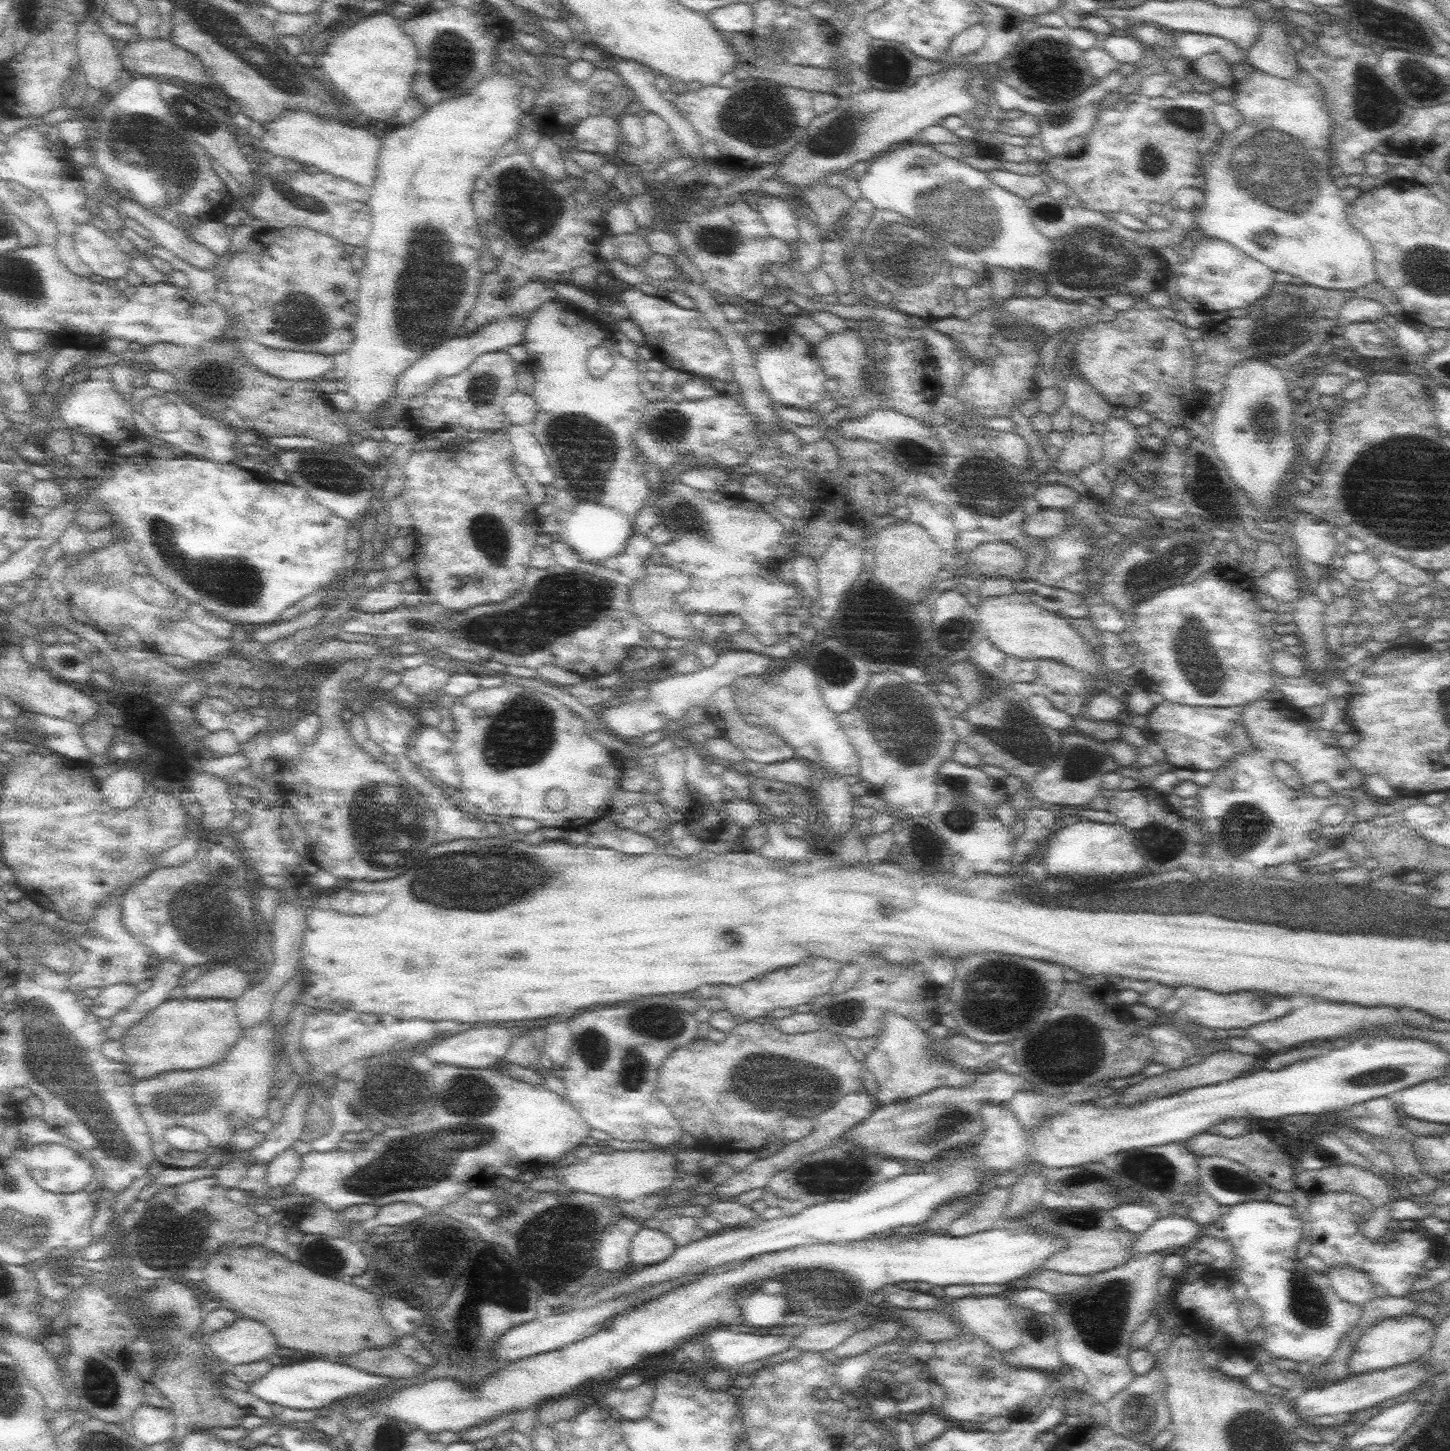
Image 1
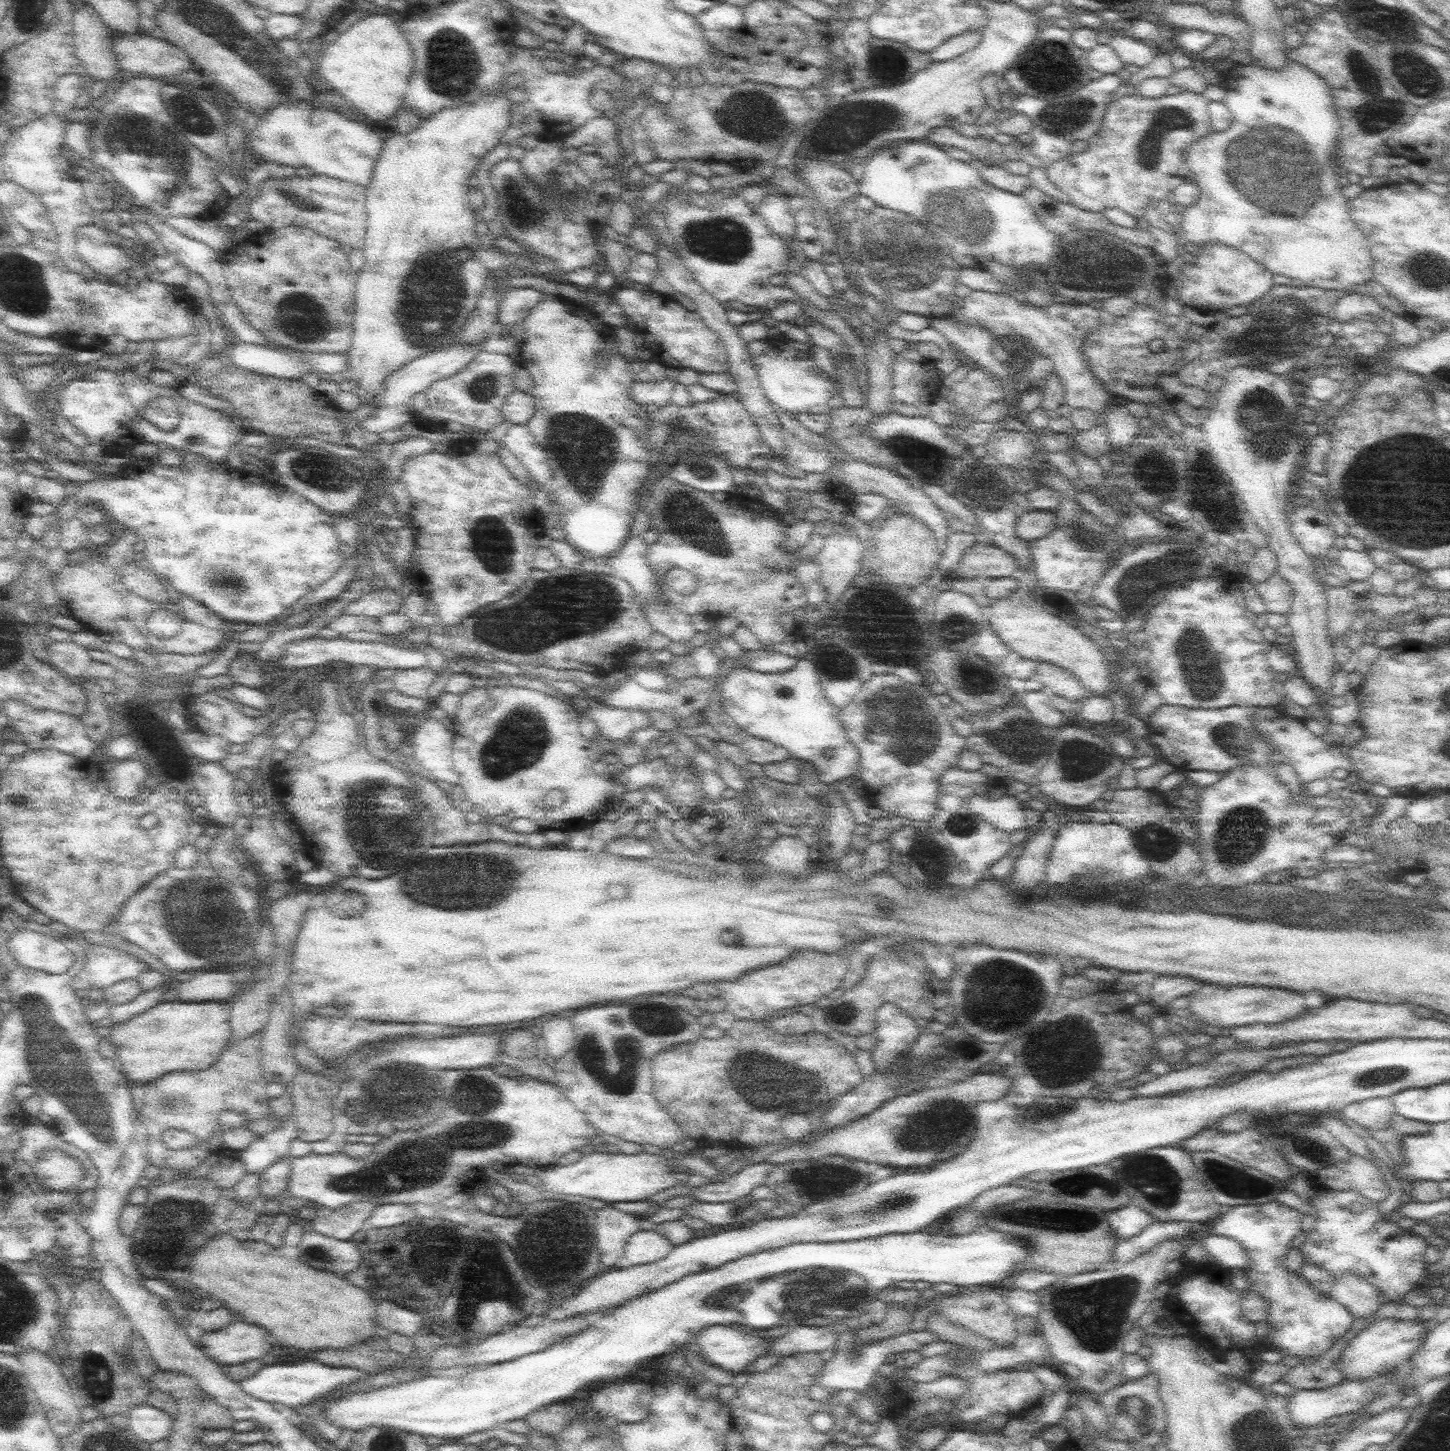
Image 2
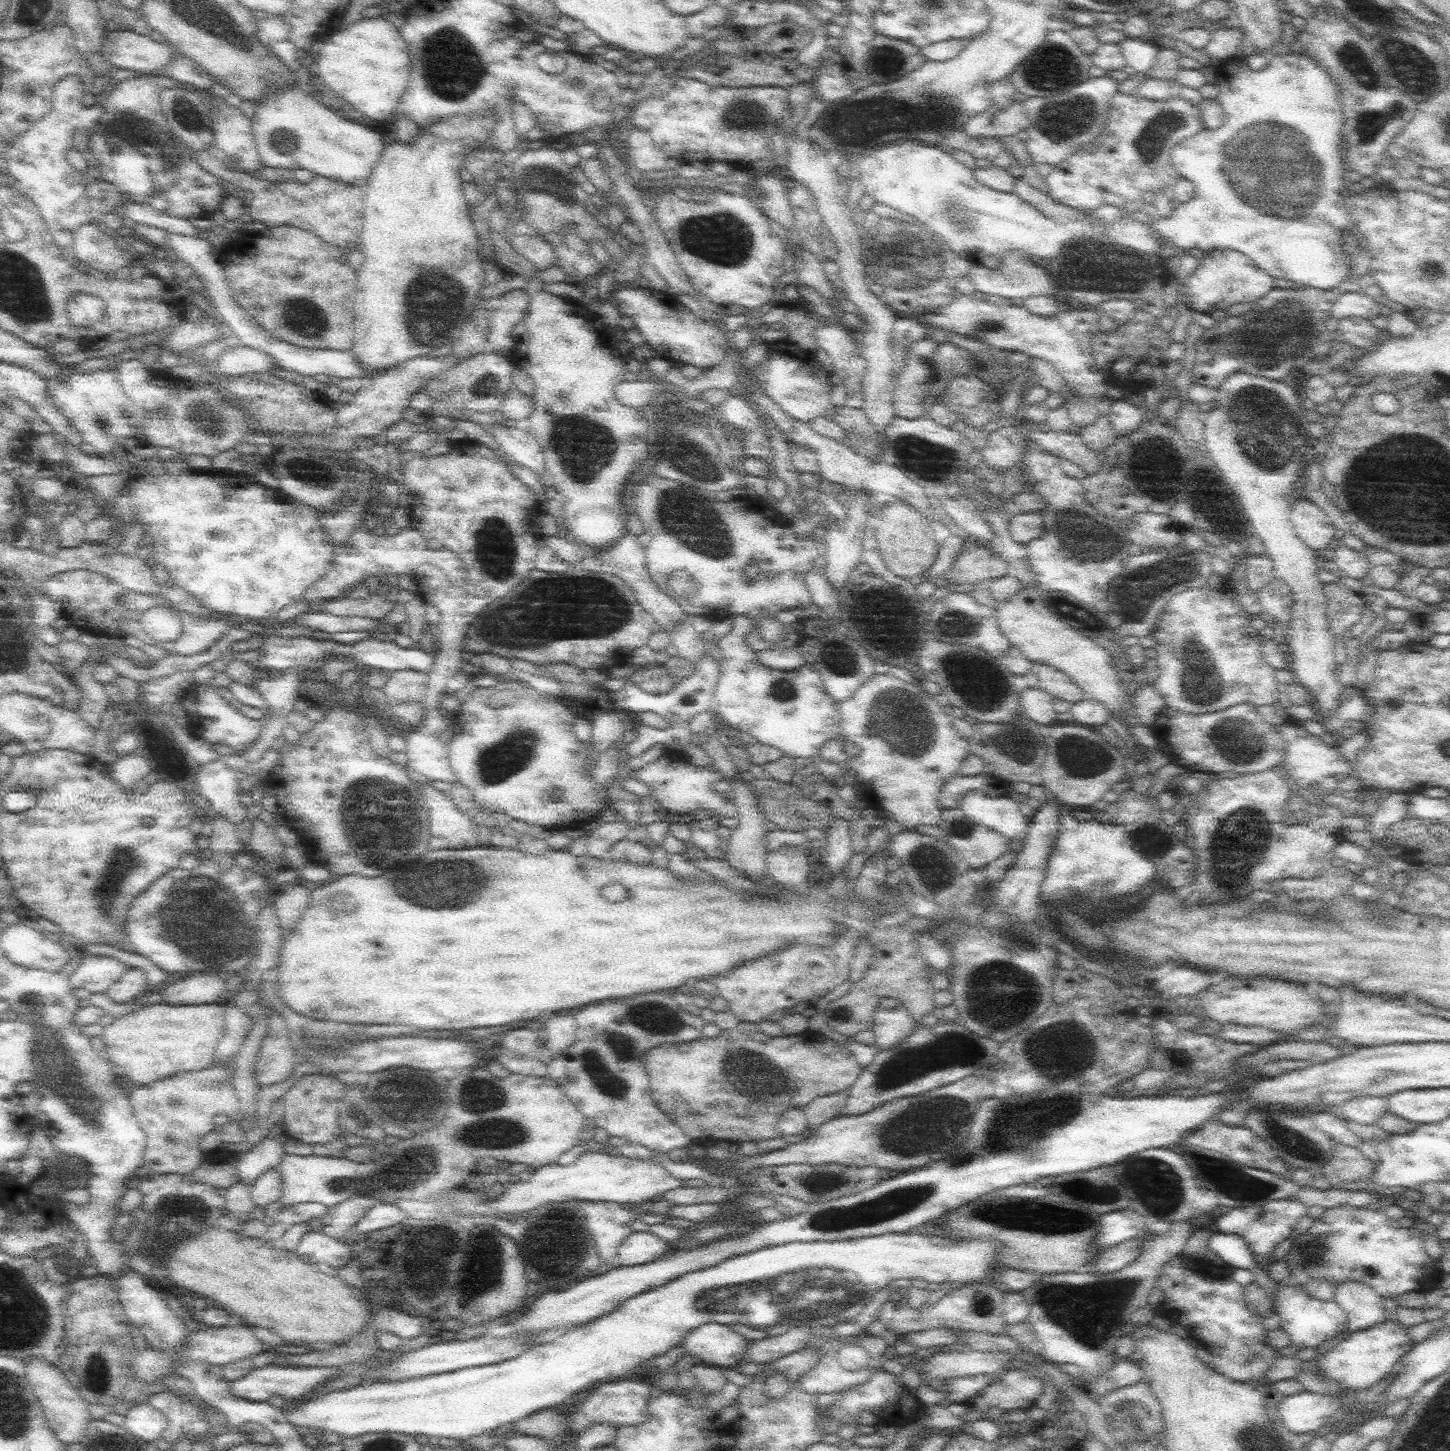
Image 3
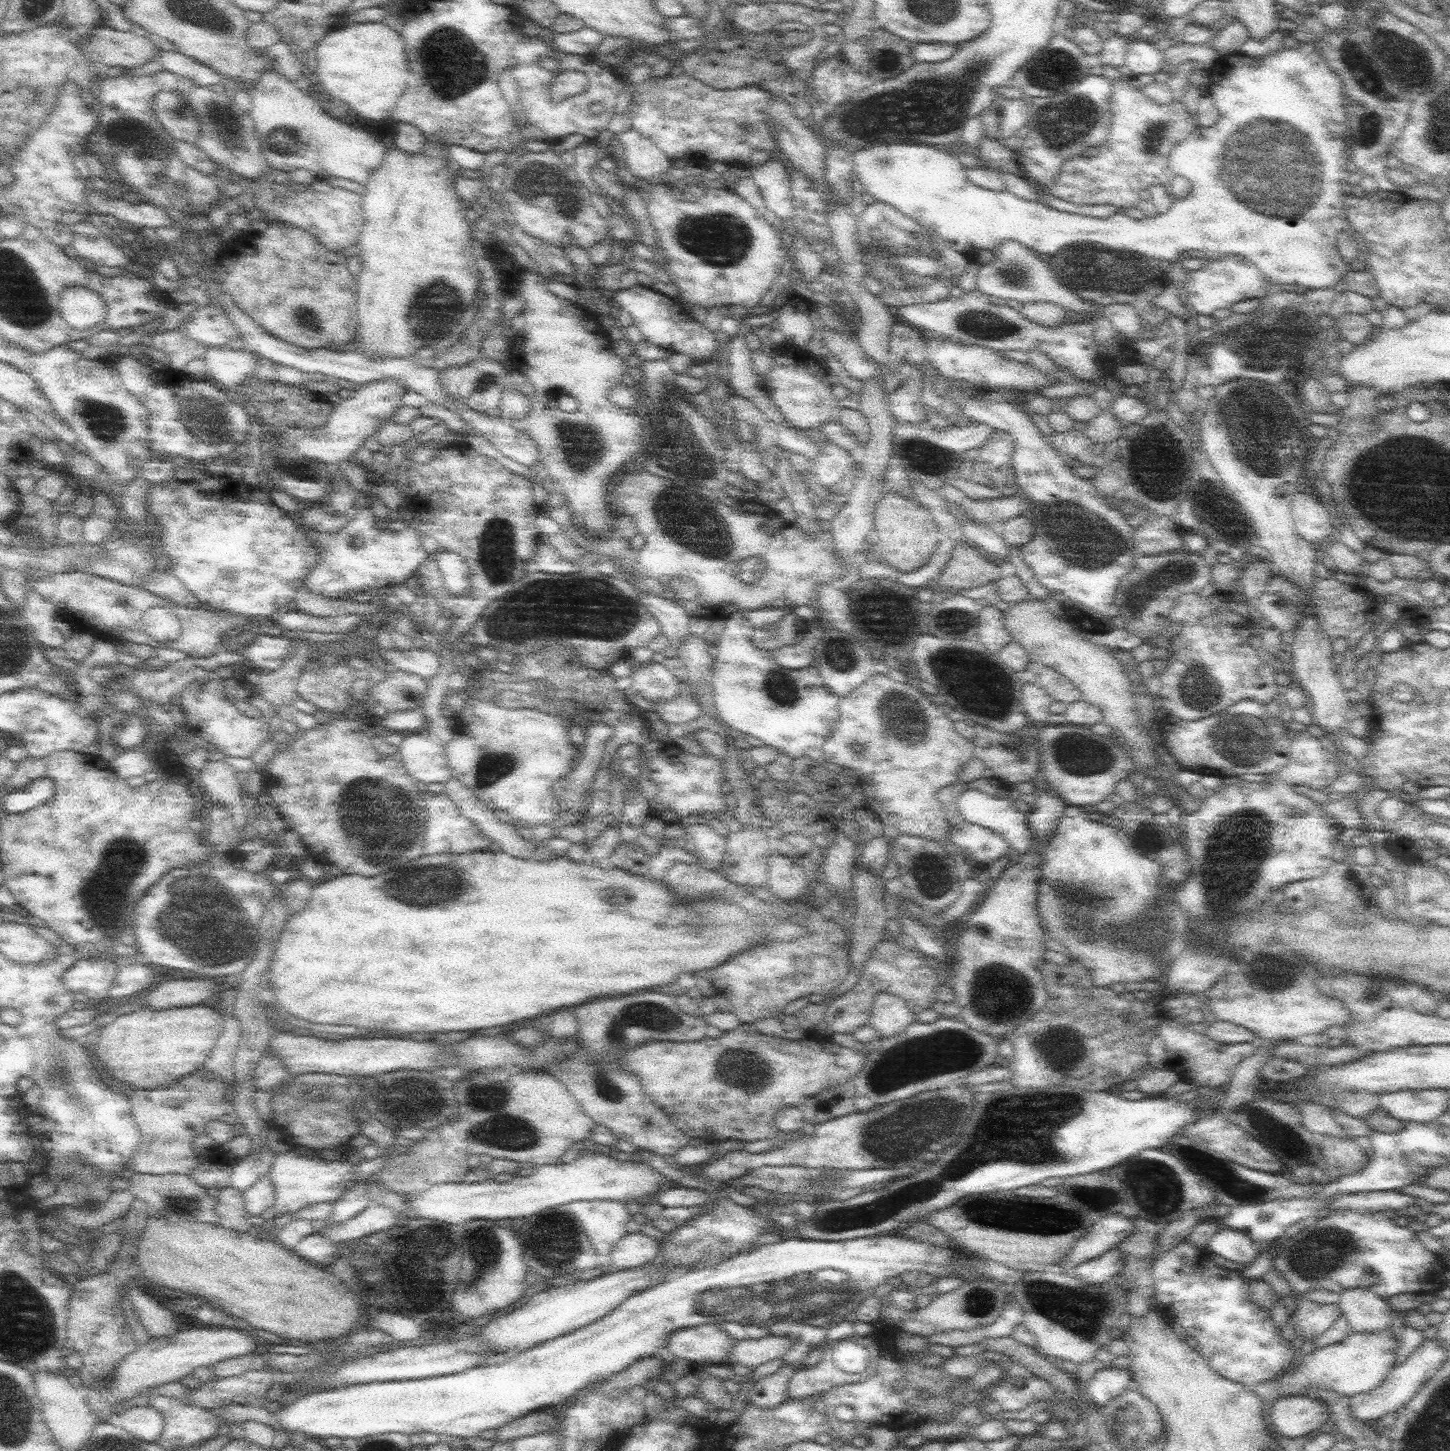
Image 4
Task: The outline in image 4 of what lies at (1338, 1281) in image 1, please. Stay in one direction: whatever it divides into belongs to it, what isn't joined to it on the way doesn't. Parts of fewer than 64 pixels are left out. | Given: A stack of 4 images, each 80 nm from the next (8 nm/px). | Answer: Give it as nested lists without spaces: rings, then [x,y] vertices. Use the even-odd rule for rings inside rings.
[[[1369,1288],[1344,1289],[1339,1307],[1353,1332],[1378,1332],[1392,1328],[1390,1303]]]

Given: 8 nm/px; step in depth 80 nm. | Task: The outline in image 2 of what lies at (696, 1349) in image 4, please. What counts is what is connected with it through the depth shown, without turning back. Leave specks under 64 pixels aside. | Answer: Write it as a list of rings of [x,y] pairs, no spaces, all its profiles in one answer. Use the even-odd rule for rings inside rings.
[[[715,1324],[705,1328],[697,1338],[694,1340],[701,1348],[701,1354],[706,1358],[707,1362],[716,1365],[728,1372],[731,1372],[734,1377],[738,1374],[744,1373],[745,1369],[749,1367],[754,1360],[762,1358],[768,1354],[771,1342],[761,1336],[744,1332],[742,1327],[724,1326],[722,1324]]]

